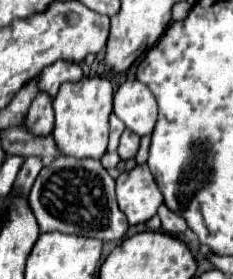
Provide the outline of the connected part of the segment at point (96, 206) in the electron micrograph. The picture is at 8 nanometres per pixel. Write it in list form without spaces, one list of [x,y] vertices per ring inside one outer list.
[[[58,156],[48,162],[32,190],[32,212],[42,232],[66,232],[76,236],[90,236],[100,240],[120,240],[128,222],[116,204],[114,178],[104,170],[100,160],[76,160],[72,156]]]

